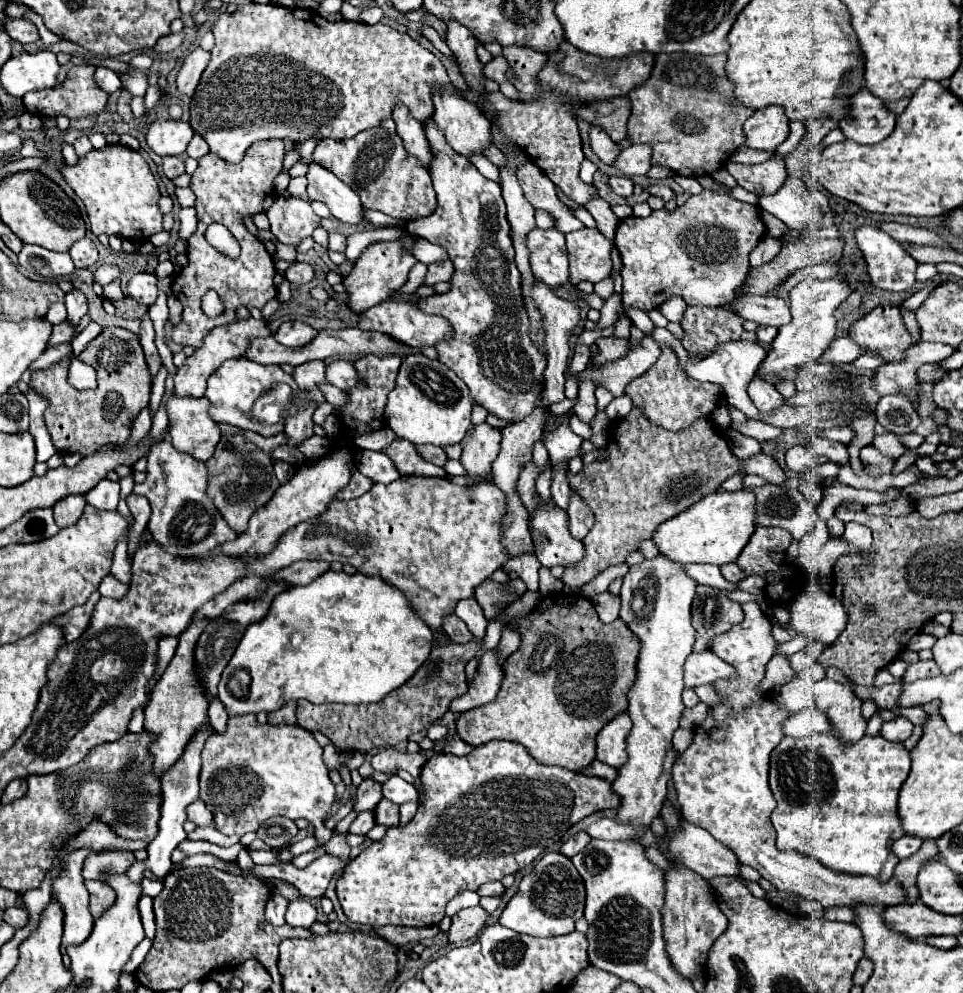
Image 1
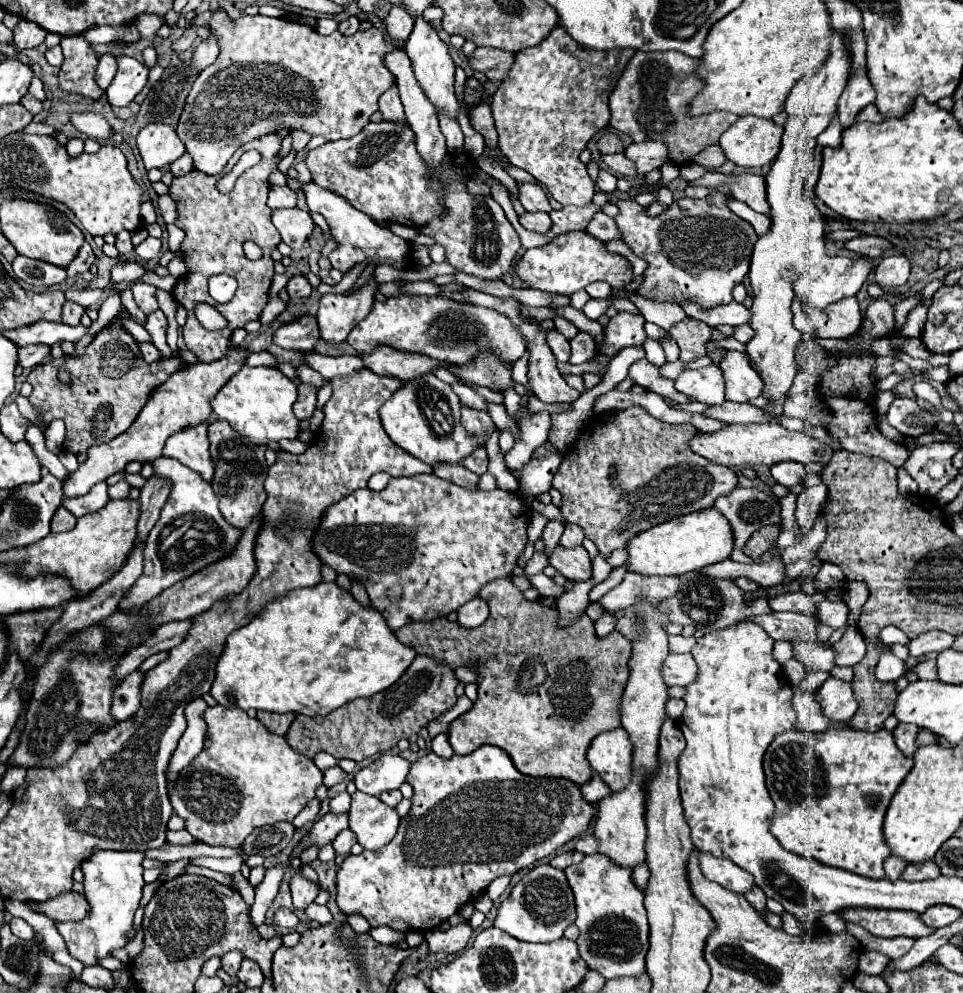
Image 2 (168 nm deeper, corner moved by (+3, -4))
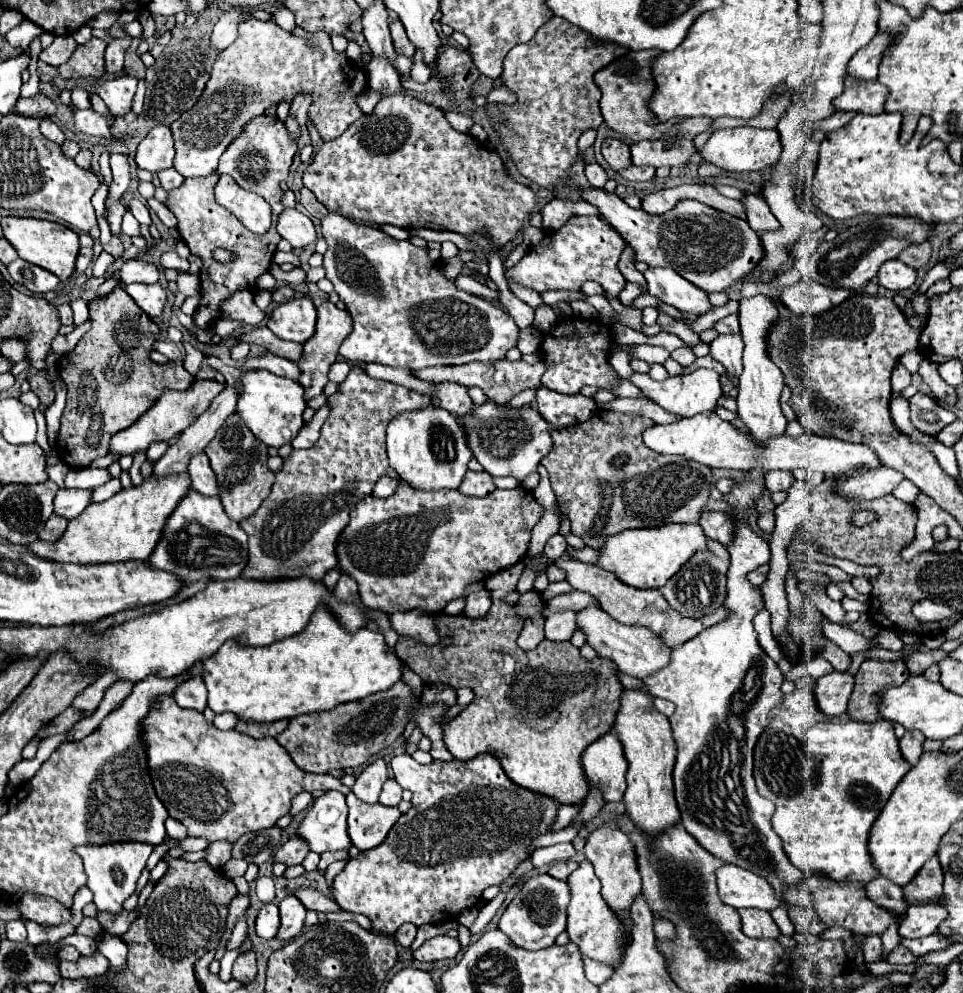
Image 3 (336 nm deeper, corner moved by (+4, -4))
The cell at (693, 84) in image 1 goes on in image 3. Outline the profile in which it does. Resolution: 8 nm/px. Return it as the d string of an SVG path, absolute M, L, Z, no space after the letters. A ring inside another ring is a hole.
M626 51L626 55L614 59L602 71L594 73L594 83L602 91L600 109L602 109L604 121L614 131L628 135L634 143L642 141L642 139L658 139L666 133L666 129L670 129L672 125L678 123L678 119L670 119L662 125L648 123L652 119L652 111L648 109L646 103L648 103L650 95L654 93L654 79L650 75L650 65L656 55L660 55L660 53L658 51Z

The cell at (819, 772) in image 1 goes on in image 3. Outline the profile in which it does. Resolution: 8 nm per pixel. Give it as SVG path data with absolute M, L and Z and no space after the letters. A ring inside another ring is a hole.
M794 689L784 695L754 747L756 787L762 797L776 805L772 829L782 839L782 849L790 863L808 875L824 875L834 881L868 883L878 877L878 869L868 855L868 833L908 769L910 765L898 751L898 739L890 721L860 723L852 721L846 713L828 717L820 711L812 689Z

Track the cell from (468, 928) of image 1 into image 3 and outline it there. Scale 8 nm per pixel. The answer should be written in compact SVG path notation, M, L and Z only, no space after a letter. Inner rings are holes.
M442 935L442 937L432 937L424 941L422 947L412 951L412 955L418 961L438 961L438 959L452 959L458 955L458 951L460 951L458 939Z

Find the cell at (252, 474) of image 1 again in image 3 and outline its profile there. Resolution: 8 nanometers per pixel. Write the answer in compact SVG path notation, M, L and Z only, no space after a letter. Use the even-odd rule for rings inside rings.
M232 413L218 429L218 435L206 445L206 455L218 477L220 499L228 517L240 521L248 517L254 509L258 509L274 485L274 473L266 465L268 447L252 435L252 431L244 425L238 413Z

